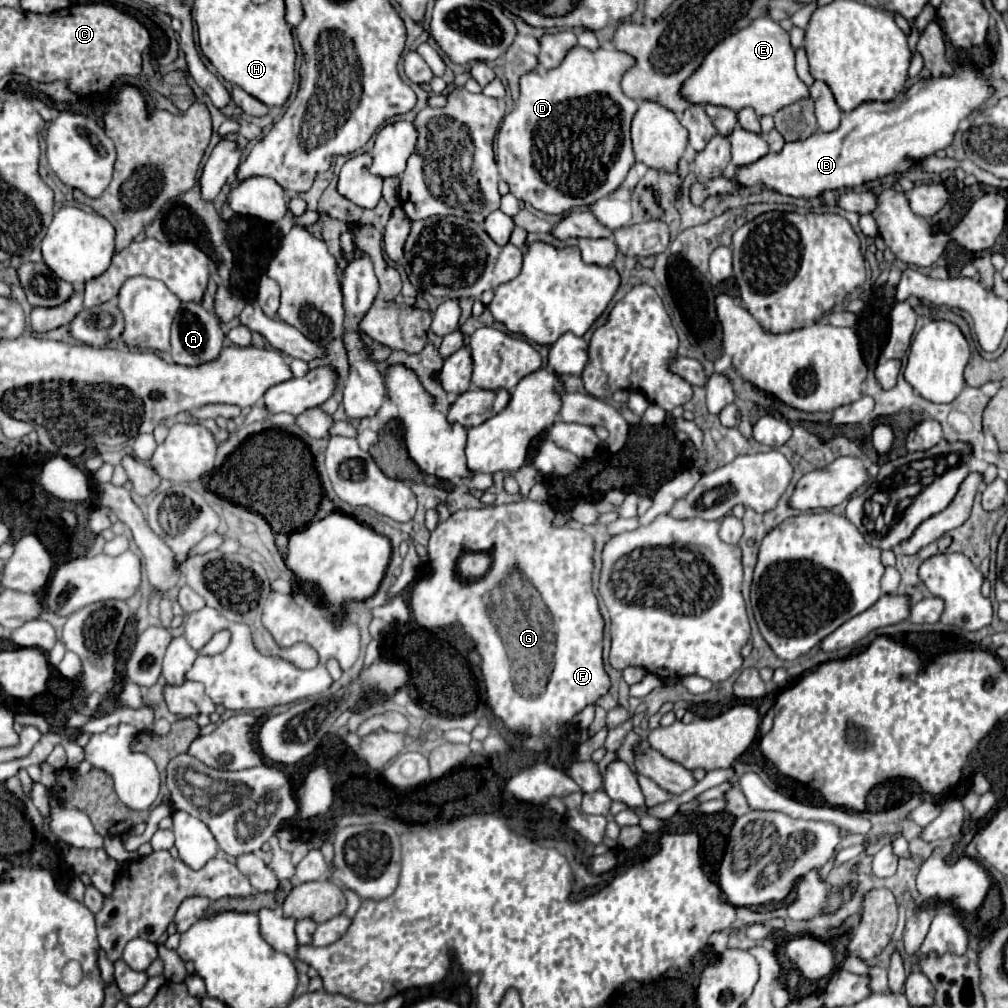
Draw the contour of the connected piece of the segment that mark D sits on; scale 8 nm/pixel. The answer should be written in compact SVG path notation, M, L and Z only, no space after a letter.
M574 46L560 66L546 72L530 72L520 80L520 98L516 108L502 120L498 132L498 172L510 186L510 192L544 214L568 214L578 206L592 206L620 188L628 170L636 164L630 140L630 122L638 104L624 96L620 88L622 74L634 64L634 58L614 48L586 50Z

